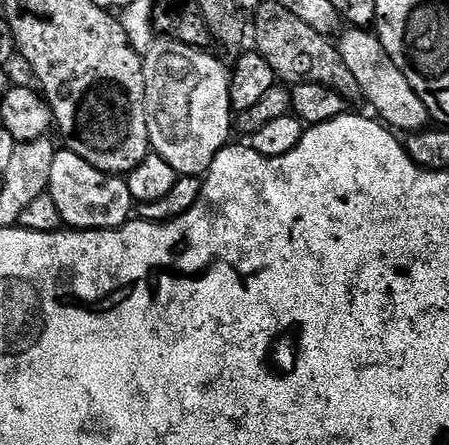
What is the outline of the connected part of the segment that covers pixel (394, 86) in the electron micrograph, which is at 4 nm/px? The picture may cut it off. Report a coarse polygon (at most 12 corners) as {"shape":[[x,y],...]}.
{"shape":[[349,27],[339,61],[393,131],[431,118],[376,32]]}

